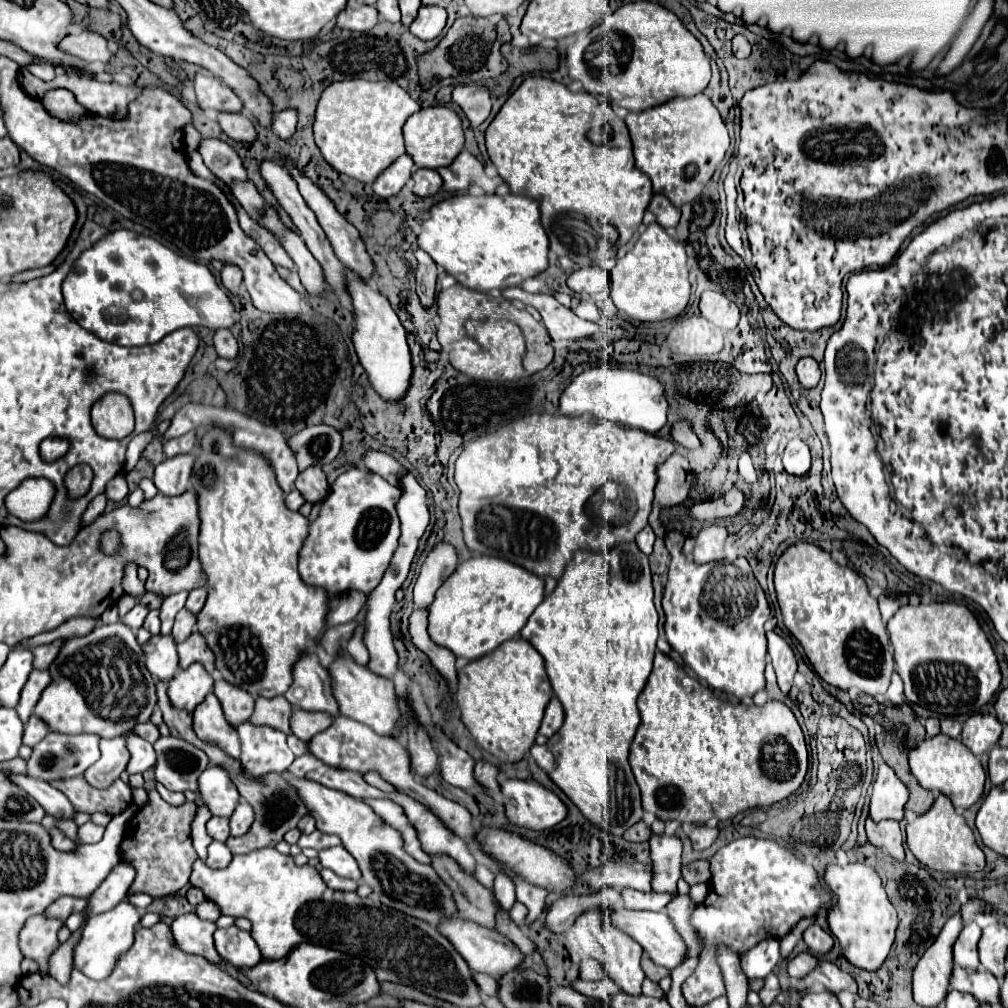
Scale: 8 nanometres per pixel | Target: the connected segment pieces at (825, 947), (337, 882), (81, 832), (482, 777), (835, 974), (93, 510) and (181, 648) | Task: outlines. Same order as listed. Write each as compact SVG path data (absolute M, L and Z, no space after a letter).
M814 923L812 927L806 929L804 933L804 943L806 947L812 951L812 953L818 953L818 955L824 955L832 949L834 945L834 939L830 933L826 933L818 923Z
M322 869L320 871L324 883L330 887L330 889L336 889L336 891L356 891L356 883L350 881L350 879L344 879L344 877L338 877L334 871L330 869Z
M88 821L82 827L78 827L78 841L76 843L98 843L102 839L102 835L104 835L104 827Z
M478 761L476 767L474 767L474 779L480 783L480 787L486 791L486 793L498 793L500 787L498 787L498 769L488 763L488 761Z
M822 961L820 967L810 973L806 979L798 981L800 989L808 989L808 991L830 991L830 993L838 993L838 991L850 991L850 993L858 993L858 985L856 979L848 973L844 973L840 967L836 967L830 961Z
M98 495L94 501L90 501L90 505L86 507L86 513L82 515L82 525L80 527L90 525L98 515L102 515L104 507L106 507L106 495Z
M194 631L186 641L178 643L178 657L182 669L188 669L192 663L200 663L208 673L214 671L214 655L198 631Z

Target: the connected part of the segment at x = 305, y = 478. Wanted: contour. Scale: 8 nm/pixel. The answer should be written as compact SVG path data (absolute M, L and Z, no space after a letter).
M312 465L306 471L302 471L298 475L296 481L296 489L302 493L302 497L310 503L316 503L320 499L324 499L328 495L328 481L326 481L326 473L318 467Z

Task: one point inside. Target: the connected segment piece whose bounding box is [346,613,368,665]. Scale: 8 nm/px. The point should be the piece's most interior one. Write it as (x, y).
(355, 648)

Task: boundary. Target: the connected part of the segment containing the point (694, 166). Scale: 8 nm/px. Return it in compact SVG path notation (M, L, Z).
M704 93L690 99L676 97L664 105L630 113L626 125L634 145L636 167L652 179L654 193L666 195L676 207L694 201L702 193L730 145L720 113Z

